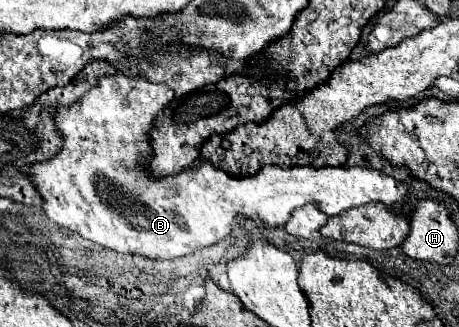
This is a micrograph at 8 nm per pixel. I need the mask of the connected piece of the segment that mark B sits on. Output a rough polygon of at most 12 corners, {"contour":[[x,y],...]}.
{"contour":[[106,75],[24,167],[46,217],[152,261],[408,187],[366,167],[208,161],[148,181],[164,83]]}

